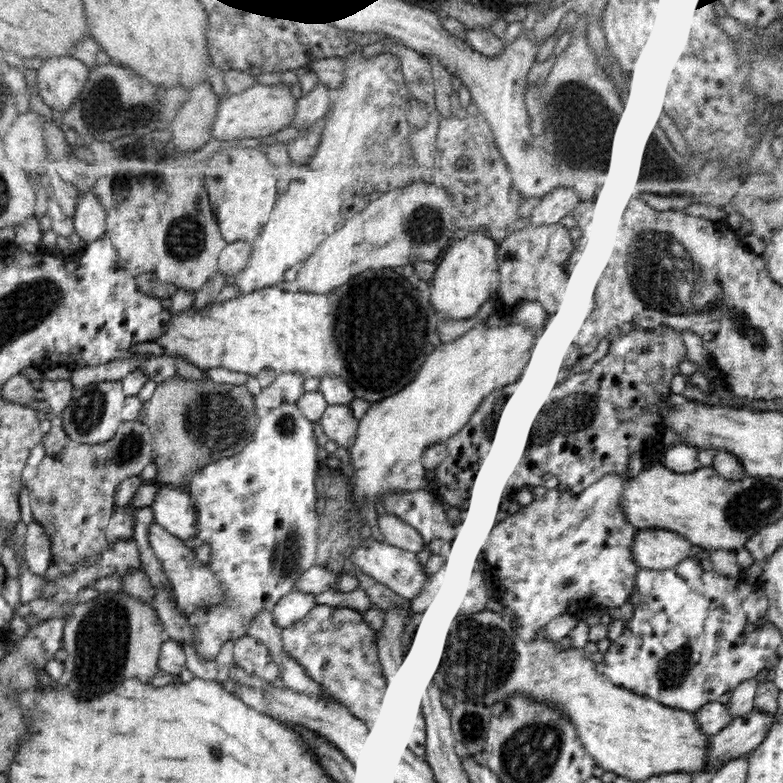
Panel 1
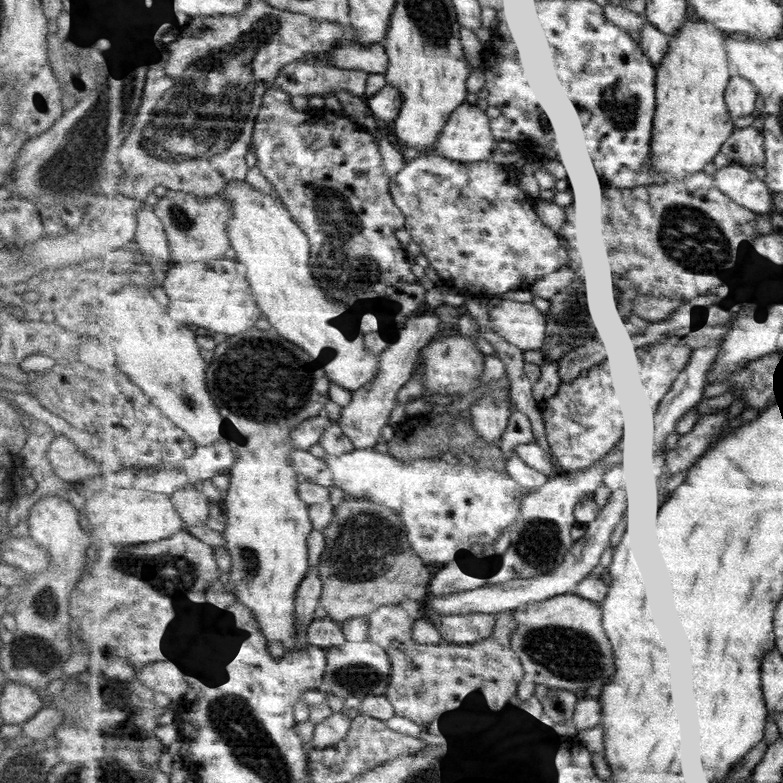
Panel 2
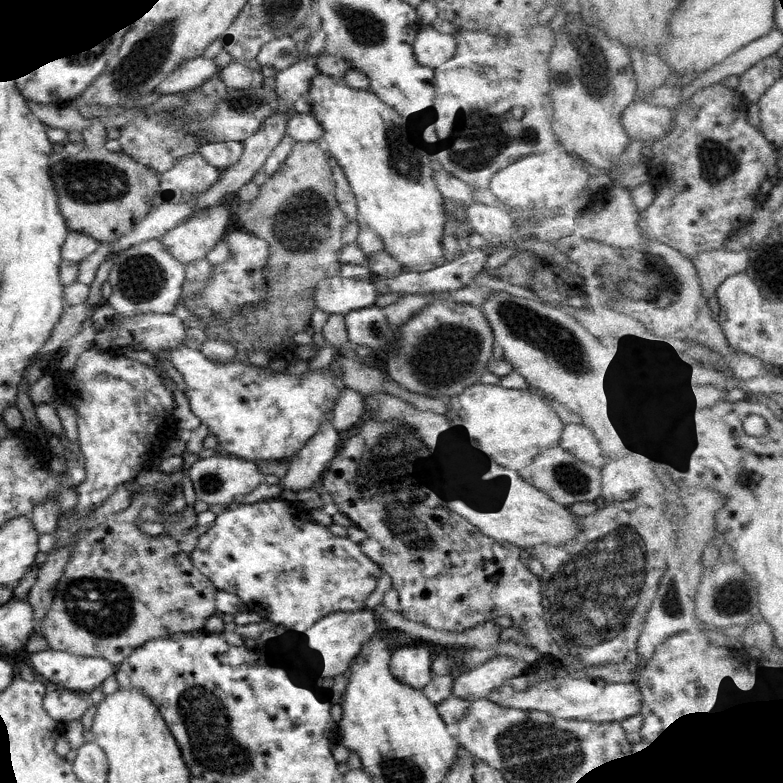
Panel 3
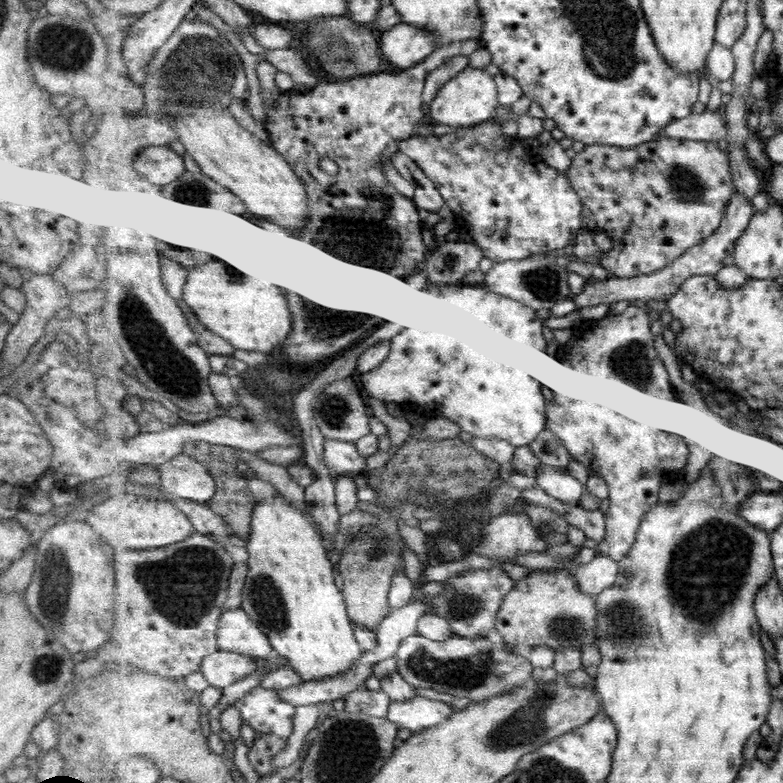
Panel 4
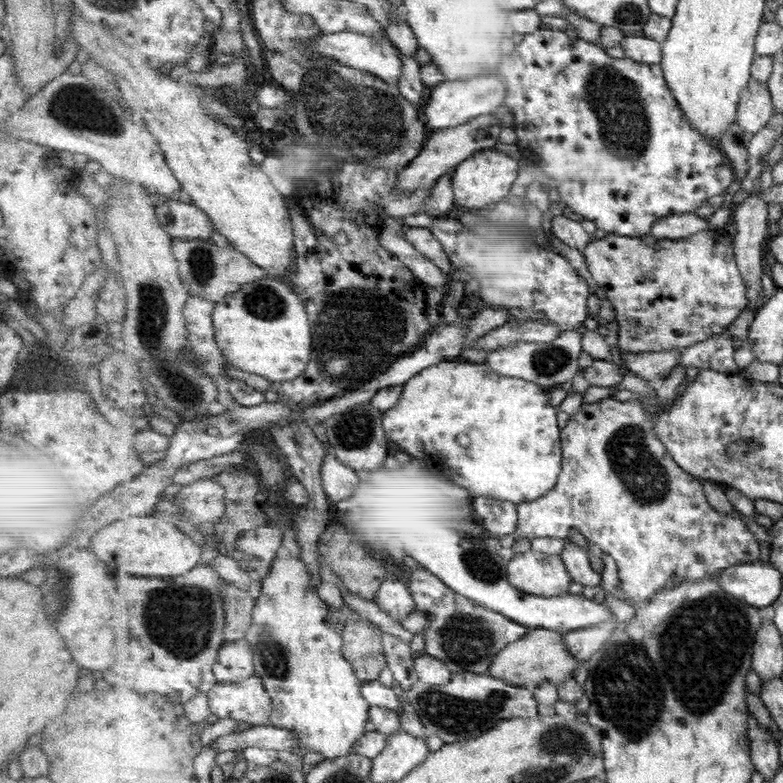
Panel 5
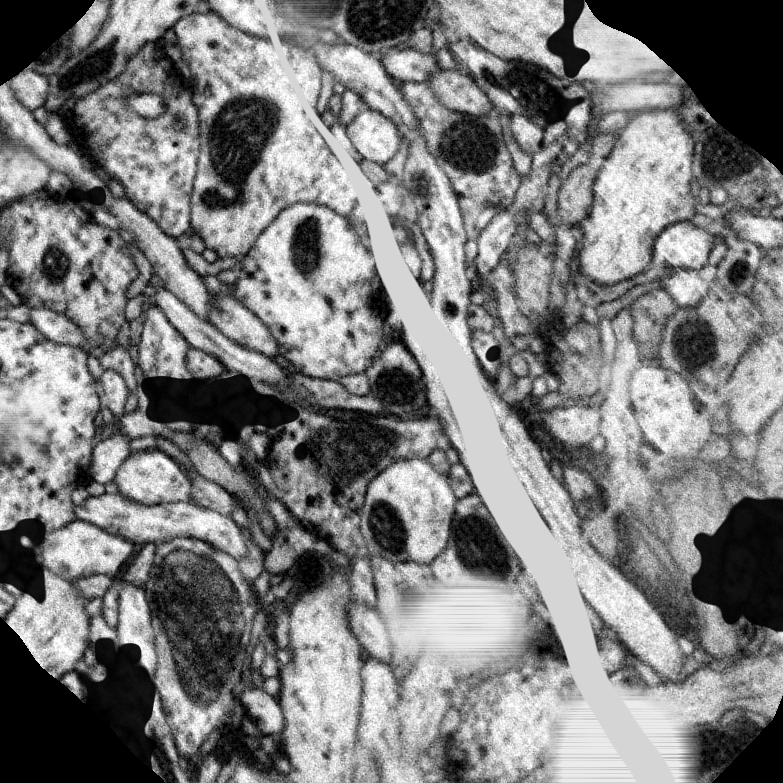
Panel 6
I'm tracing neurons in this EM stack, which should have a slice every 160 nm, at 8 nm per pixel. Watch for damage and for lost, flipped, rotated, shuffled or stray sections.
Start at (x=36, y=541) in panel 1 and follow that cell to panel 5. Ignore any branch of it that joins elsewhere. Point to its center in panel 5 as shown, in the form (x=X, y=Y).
(x=403, y=753)

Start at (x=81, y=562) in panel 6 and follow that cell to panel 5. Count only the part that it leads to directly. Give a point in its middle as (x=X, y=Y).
(x=451, y=105)

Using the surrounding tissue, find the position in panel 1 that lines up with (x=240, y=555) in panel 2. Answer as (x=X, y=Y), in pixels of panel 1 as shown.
(x=205, y=305)

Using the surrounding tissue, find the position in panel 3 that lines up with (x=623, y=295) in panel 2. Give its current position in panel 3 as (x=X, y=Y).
(x=149, y=531)

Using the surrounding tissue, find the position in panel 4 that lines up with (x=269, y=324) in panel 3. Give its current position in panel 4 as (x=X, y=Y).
(x=437, y=448)

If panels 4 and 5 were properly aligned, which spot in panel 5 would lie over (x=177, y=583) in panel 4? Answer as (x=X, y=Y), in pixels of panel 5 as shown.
(x=178, y=612)

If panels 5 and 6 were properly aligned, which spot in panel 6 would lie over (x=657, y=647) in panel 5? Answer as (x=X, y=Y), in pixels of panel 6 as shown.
(x=342, y=9)

